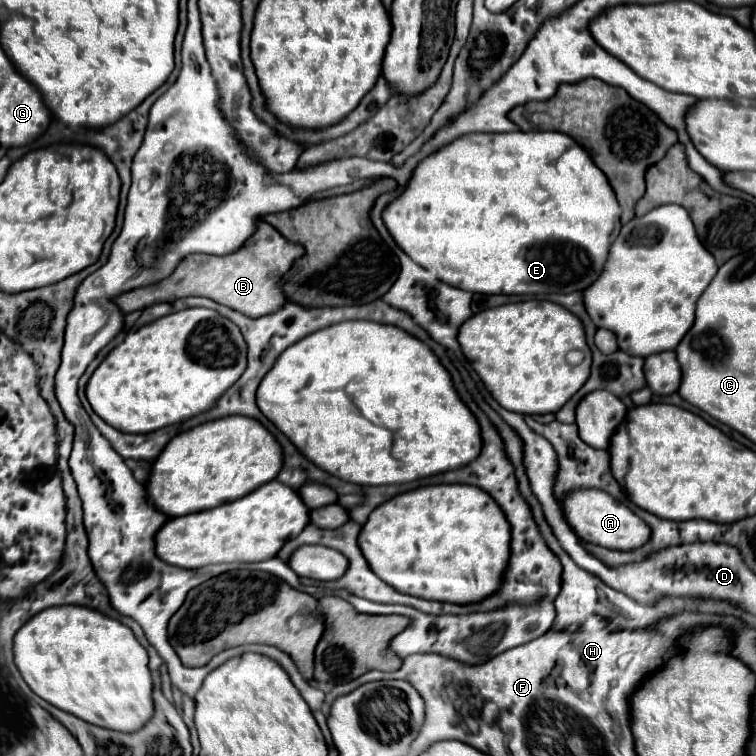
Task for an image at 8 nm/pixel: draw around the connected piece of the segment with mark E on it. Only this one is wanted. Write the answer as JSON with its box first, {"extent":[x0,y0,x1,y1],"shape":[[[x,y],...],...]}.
{"extent":[383,131,621,295],"shape":[[[509,131],[509,133],[467,133],[435,153],[427,155],[423,161],[417,163],[405,191],[393,199],[383,209],[383,223],[395,243],[423,269],[435,271],[437,279],[469,291],[469,293],[483,293],[483,295],[547,295],[547,293],[573,293],[587,289],[601,273],[603,261],[607,259],[607,247],[615,241],[621,223],[619,223],[619,203],[611,193],[611,185],[605,179],[603,171],[591,161],[589,153],[577,145],[571,137],[559,131]]]}

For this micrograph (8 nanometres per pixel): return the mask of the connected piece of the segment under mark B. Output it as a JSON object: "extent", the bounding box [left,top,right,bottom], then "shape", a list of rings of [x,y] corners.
{"extent":[113,219,305,317],"shape":[[[259,219],[255,233],[235,253],[229,253],[223,257],[205,255],[205,253],[187,255],[177,265],[177,269],[163,281],[121,293],[119,297],[113,299],[113,303],[123,313],[131,313],[137,309],[151,307],[155,303],[165,303],[165,301],[175,301],[175,299],[183,299],[189,295],[199,295],[199,297],[209,297],[221,305],[227,305],[229,309],[235,309],[239,313],[247,313],[249,317],[263,317],[263,315],[275,313],[275,309],[283,307],[285,297],[281,293],[279,279],[291,269],[293,261],[299,259],[303,253],[305,253],[303,245],[287,241],[269,223]]]}

